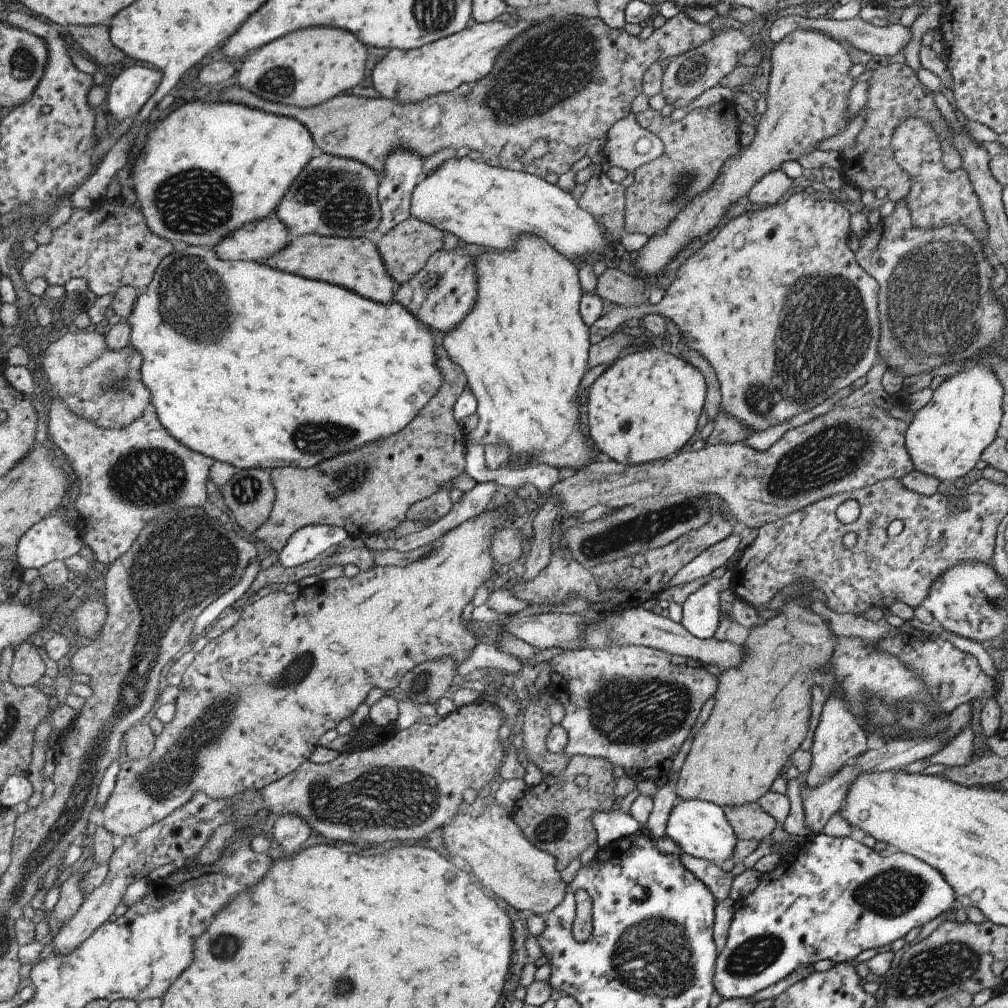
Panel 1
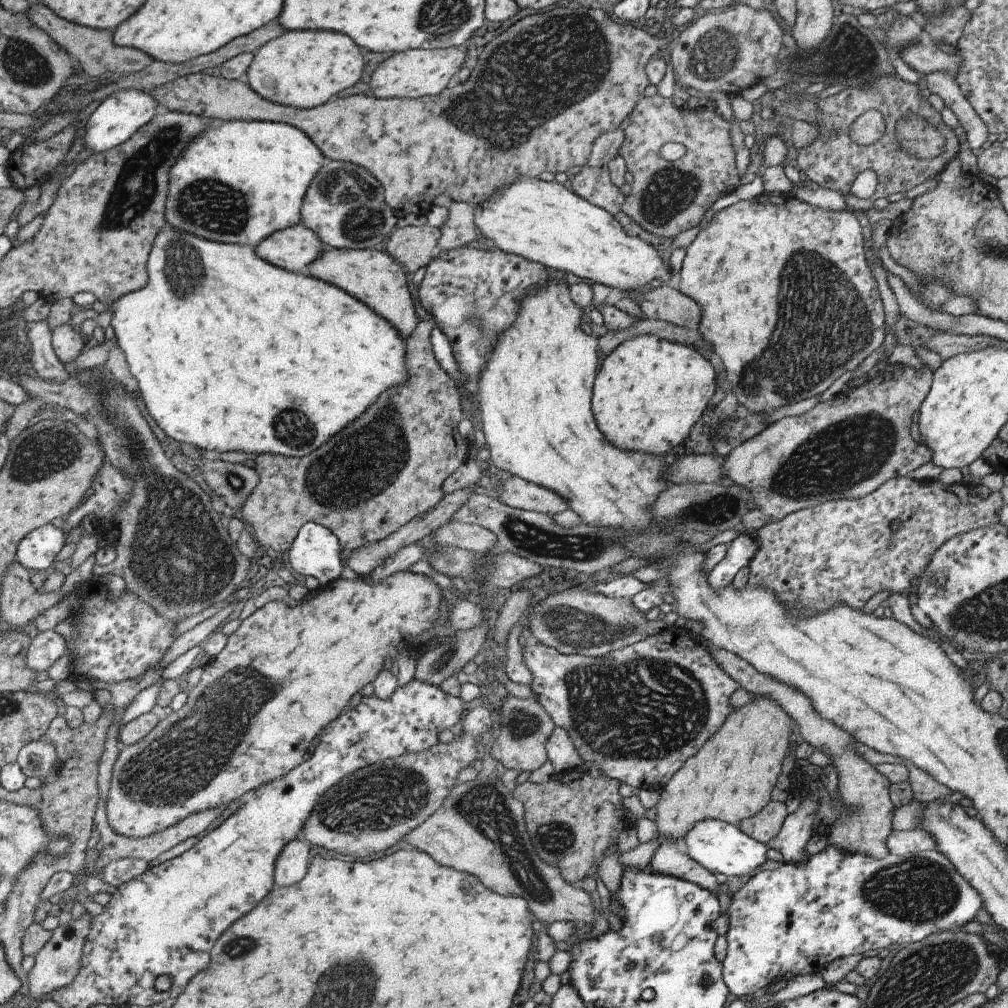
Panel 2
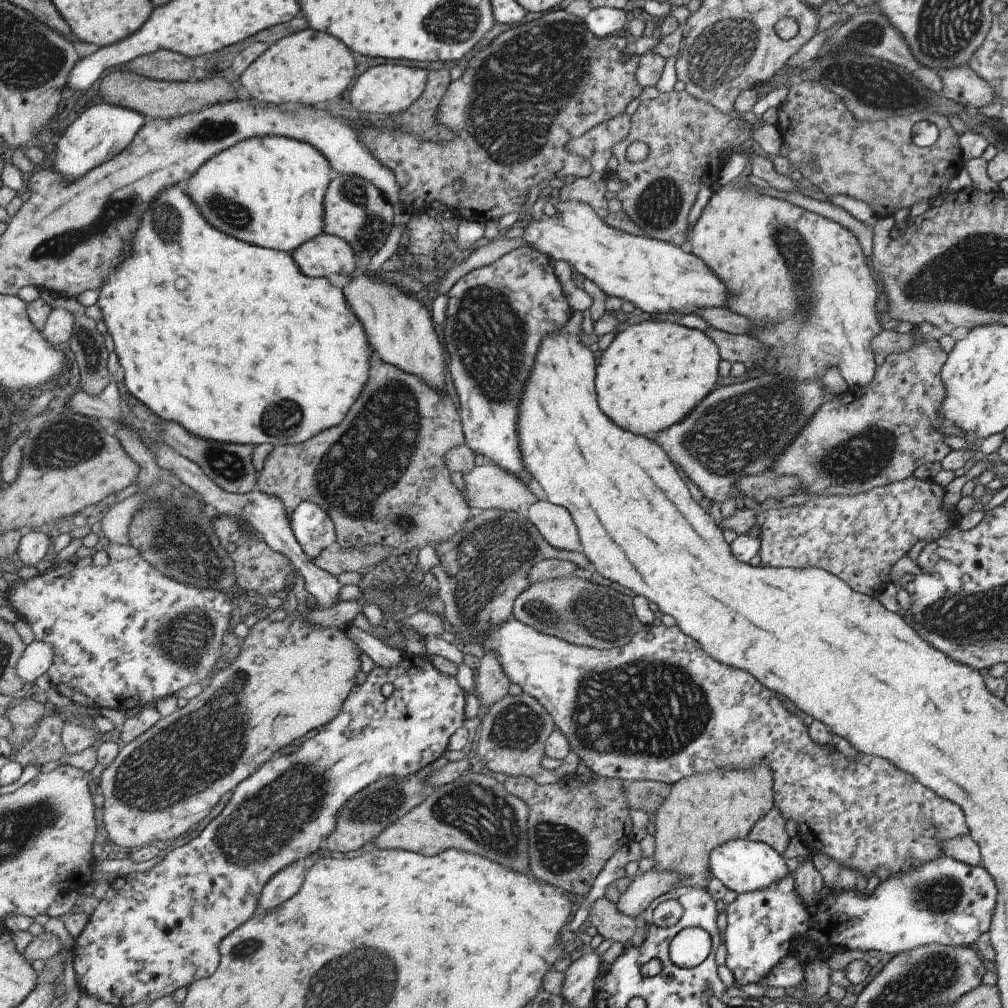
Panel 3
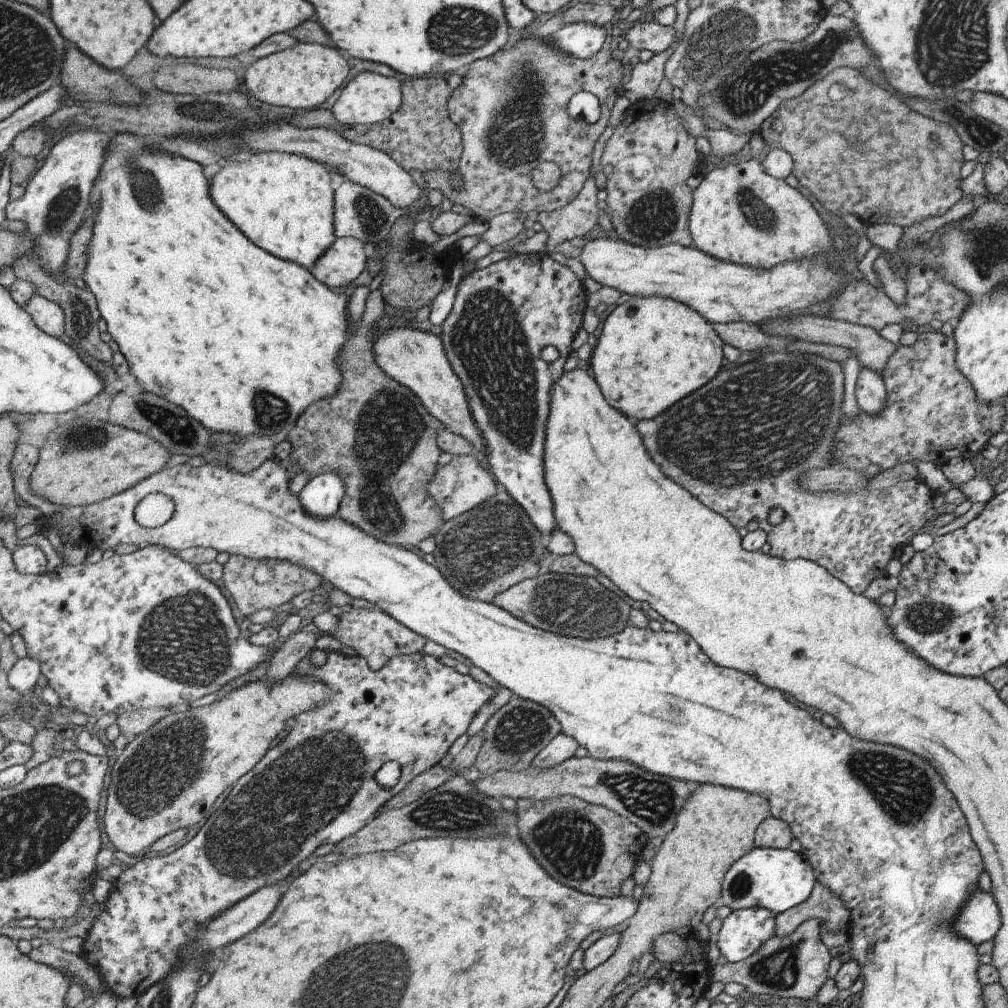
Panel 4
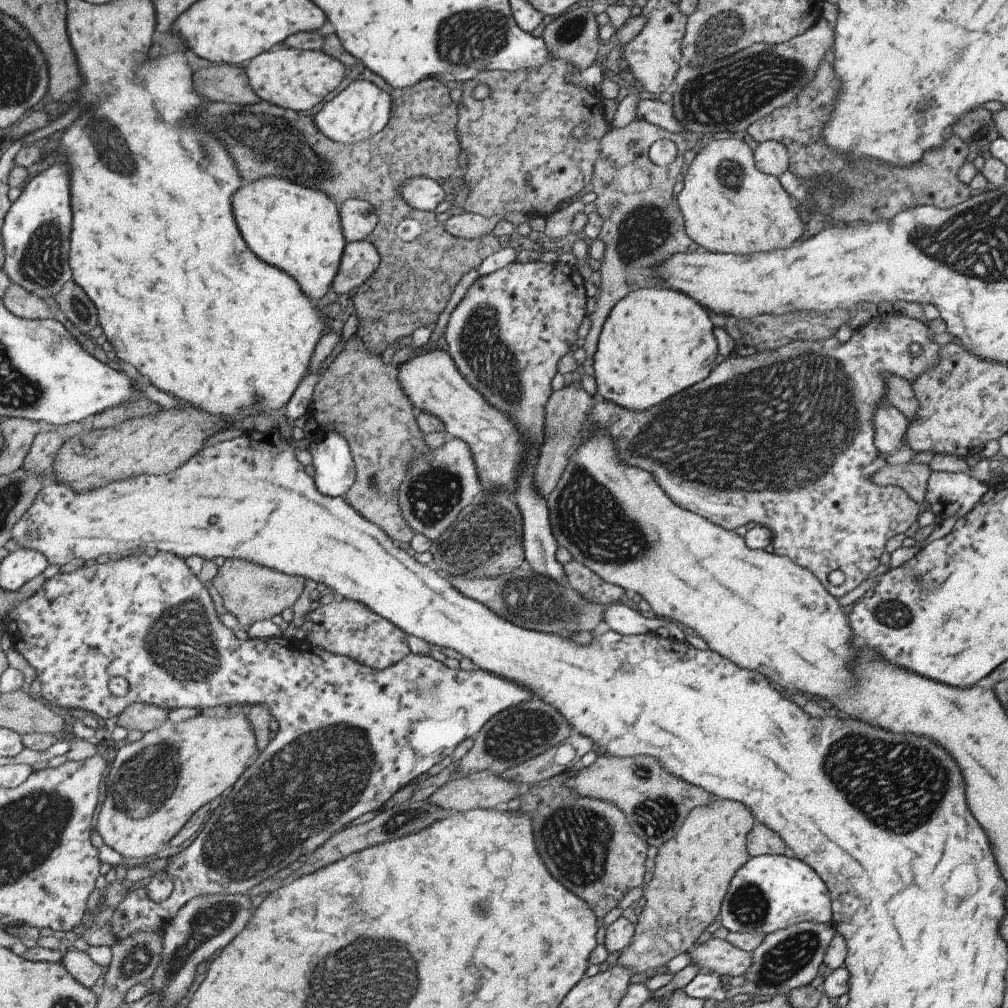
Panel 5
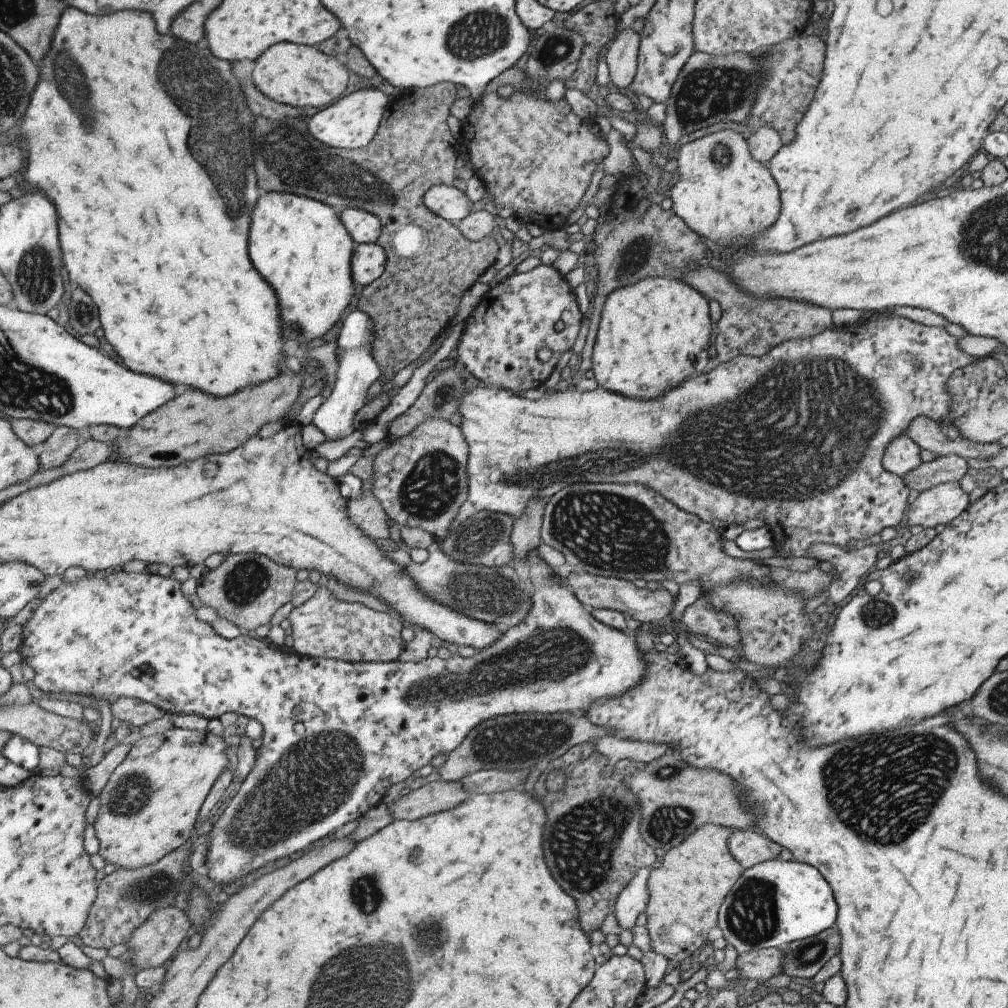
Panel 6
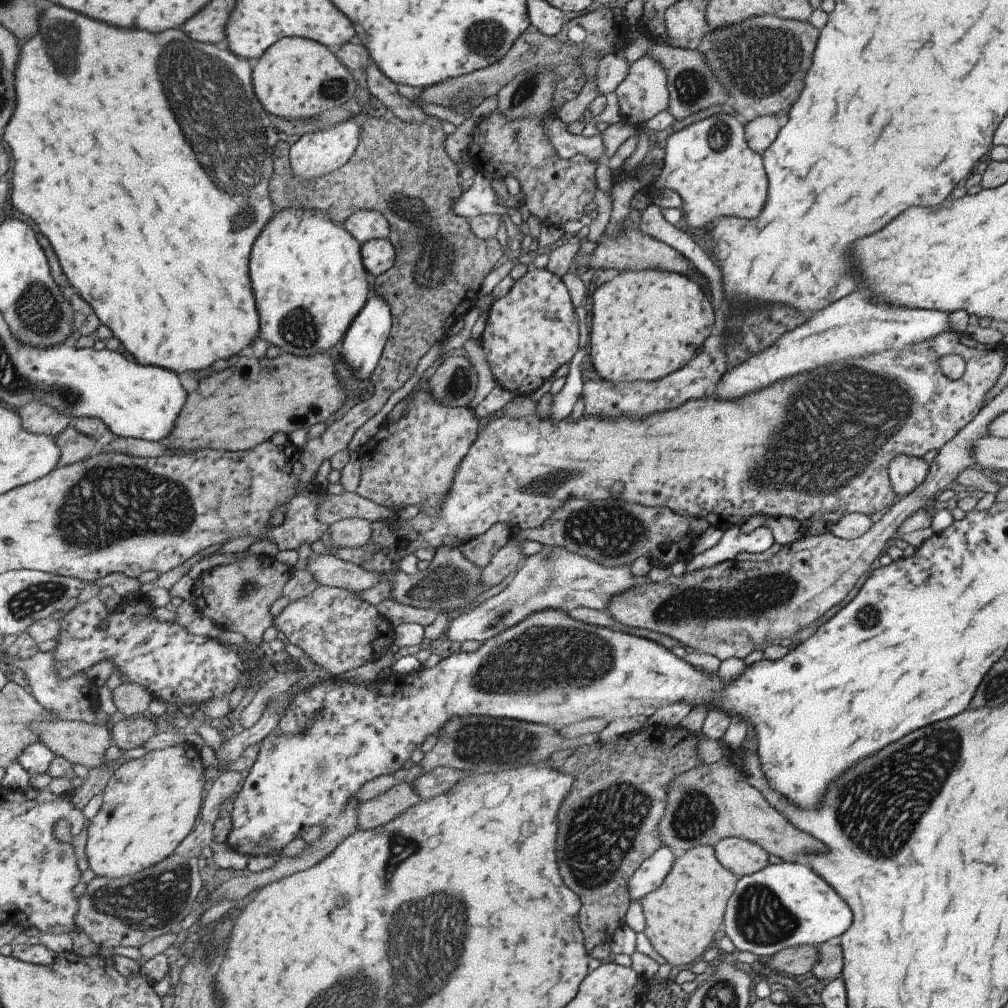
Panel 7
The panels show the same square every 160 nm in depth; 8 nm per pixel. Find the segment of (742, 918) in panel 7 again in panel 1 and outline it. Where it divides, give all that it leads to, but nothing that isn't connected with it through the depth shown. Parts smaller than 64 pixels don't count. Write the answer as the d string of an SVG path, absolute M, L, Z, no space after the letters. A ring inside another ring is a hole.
M698 799L675 800L665 822L665 835L680 847L683 854L717 864L733 859L732 849L737 842L722 808Z

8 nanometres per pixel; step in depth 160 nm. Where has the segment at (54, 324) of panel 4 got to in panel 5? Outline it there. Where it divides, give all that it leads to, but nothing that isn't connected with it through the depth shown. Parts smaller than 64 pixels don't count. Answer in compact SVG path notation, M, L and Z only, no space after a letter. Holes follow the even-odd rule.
M14 284L3 300L6 307L17 316L26 319L53 319L54 313L49 310L51 304L22 286Z

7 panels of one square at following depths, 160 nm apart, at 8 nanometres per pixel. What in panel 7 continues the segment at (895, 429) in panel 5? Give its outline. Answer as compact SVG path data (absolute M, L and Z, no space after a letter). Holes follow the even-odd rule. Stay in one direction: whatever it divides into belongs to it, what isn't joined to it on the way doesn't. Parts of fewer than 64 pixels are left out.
M894 456L887 465L890 491L895 493L897 498L905 496L925 478L927 471L928 464L923 457Z

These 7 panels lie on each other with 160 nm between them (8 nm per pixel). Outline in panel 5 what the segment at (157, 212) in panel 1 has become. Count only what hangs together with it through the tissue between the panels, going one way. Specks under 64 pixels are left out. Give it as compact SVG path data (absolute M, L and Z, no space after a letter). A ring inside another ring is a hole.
M265 175L244 183L232 201L237 210L237 224L249 246L273 266L292 274L308 297L323 298L327 290L332 289L348 245L335 198L325 191L279 175Z

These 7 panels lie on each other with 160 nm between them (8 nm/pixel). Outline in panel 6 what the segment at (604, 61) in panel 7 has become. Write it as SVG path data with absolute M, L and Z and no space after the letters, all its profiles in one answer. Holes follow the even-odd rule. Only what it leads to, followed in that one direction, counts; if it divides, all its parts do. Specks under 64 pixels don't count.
M632 29L619 32L605 54L609 80L616 88L627 91L636 73L636 52L640 36Z

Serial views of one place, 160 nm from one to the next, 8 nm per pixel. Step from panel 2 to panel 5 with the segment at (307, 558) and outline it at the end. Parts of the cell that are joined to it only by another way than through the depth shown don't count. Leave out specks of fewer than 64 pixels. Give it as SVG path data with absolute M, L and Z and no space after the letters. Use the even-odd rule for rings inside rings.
M339 432L313 441L309 450L316 469L317 488L328 497L345 497L357 478L356 462L350 444Z

